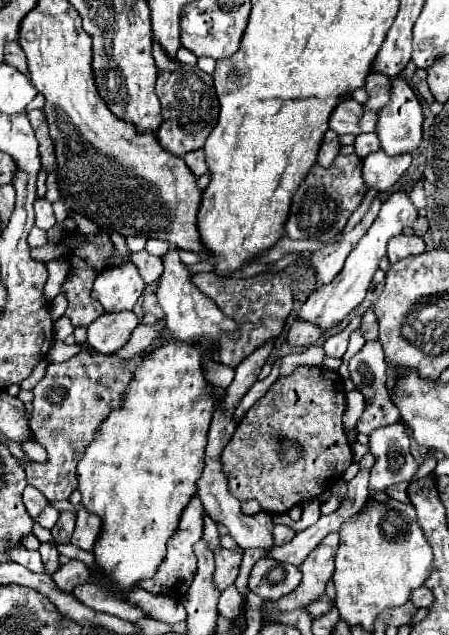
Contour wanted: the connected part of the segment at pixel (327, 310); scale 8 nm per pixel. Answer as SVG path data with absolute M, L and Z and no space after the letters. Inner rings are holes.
M404 185L402 189L394 191L384 201L384 205L382 205L376 221L372 223L372 227L368 229L368 233L358 241L358 245L354 247L354 251L350 253L350 257L346 259L346 265L344 265L342 273L332 283L316 287L316 291L308 297L308 301L298 311L298 317L296 319L306 321L306 323L314 323L314 325L320 327L322 333L326 333L332 327L336 327L352 309L356 309L364 301L366 291L368 291L368 285L372 281L372 275L376 273L380 259L386 255L388 241L392 237L400 235L402 229L404 227L410 227L416 221L416 217L418 217L418 211L416 211L416 207L410 201L410 193L412 193L412 187L410 185Z

